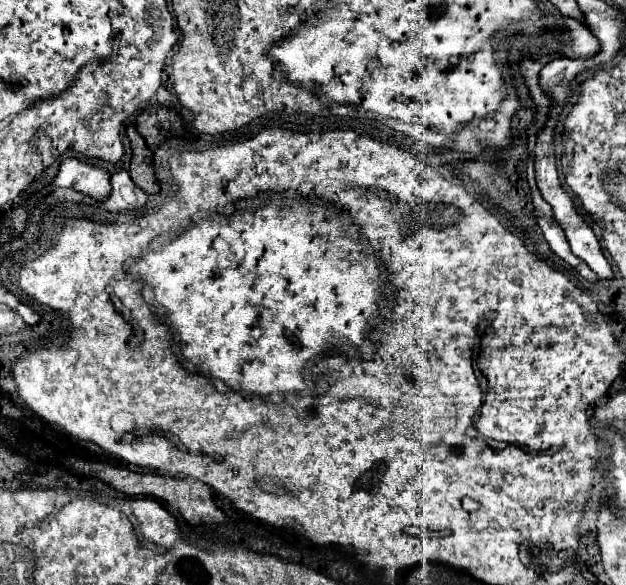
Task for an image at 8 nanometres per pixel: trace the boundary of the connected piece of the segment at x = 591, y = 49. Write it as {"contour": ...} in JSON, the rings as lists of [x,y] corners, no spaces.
{"contour":[[[565,16],[565,24],[567,24],[569,36],[571,36],[571,46],[564,50],[564,53],[569,52],[569,57],[585,58],[585,56],[591,56],[591,54],[595,54],[599,50],[597,48],[599,42],[591,36],[587,26],[583,26],[581,22],[577,22],[573,18],[567,18],[567,16]]]}

